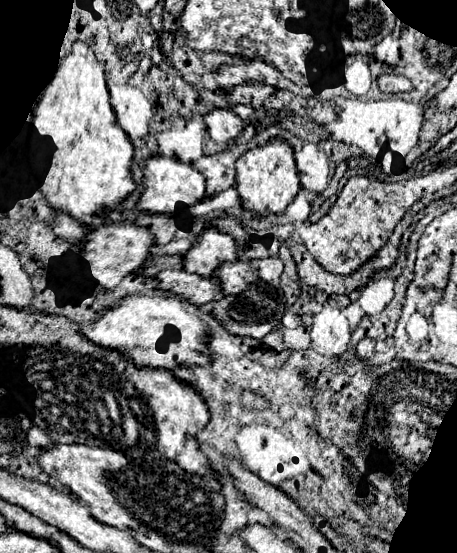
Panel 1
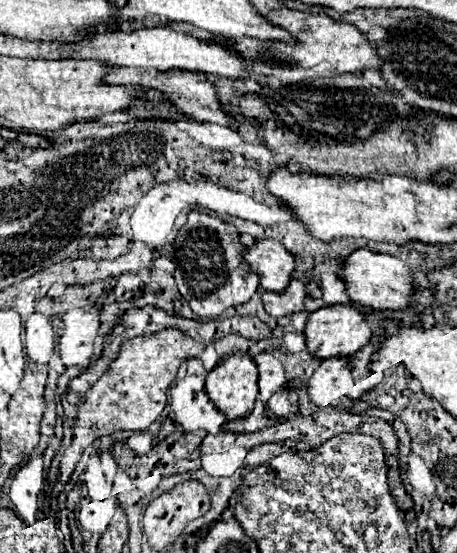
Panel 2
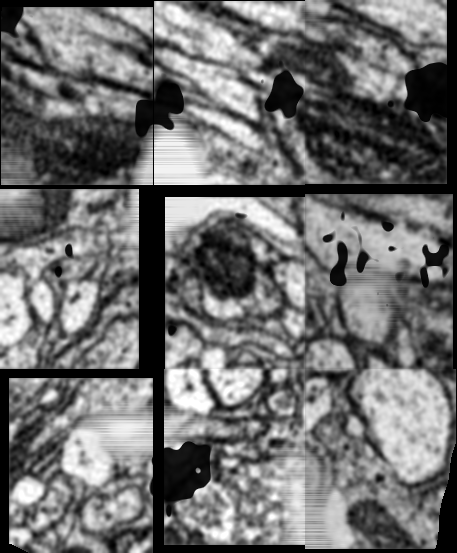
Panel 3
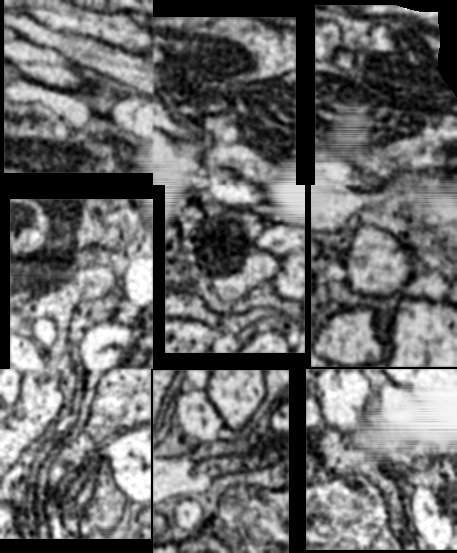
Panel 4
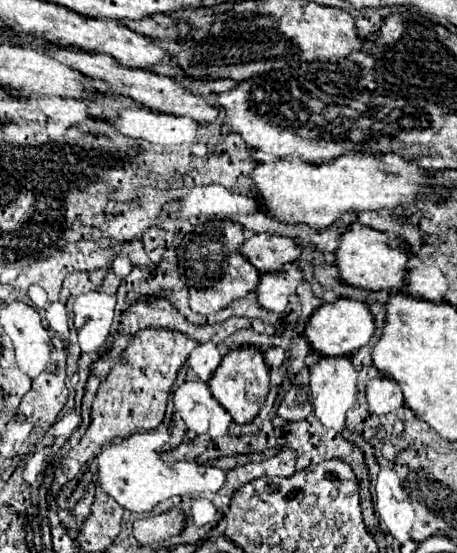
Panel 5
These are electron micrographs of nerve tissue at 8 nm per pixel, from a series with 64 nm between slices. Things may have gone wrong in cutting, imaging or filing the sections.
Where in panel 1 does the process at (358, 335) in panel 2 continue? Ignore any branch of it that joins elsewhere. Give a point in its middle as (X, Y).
(172, 184)

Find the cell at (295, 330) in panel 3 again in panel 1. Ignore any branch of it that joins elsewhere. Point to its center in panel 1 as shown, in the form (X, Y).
(214, 247)

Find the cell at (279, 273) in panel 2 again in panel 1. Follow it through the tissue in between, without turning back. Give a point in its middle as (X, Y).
(200, 289)

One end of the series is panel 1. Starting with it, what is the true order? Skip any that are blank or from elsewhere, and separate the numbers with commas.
1, 4, 5, 3, 2

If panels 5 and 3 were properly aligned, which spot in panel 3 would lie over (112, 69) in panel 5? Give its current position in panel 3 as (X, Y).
(168, 55)

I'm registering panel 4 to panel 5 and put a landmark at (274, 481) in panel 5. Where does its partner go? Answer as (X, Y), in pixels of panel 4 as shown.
(264, 490)

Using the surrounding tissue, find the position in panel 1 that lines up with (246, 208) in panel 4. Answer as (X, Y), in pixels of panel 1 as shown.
(212, 325)

